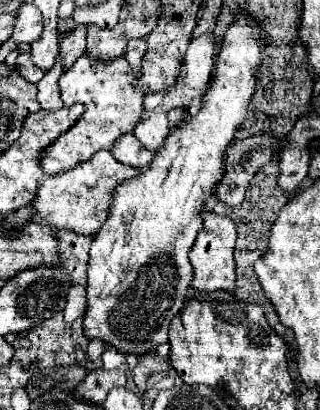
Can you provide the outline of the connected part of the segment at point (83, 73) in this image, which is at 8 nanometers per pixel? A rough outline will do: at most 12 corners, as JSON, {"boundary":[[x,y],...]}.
{"boundary":[[89,55],[59,79],[85,113],[41,157],[57,175],[141,121],[139,69]]}

